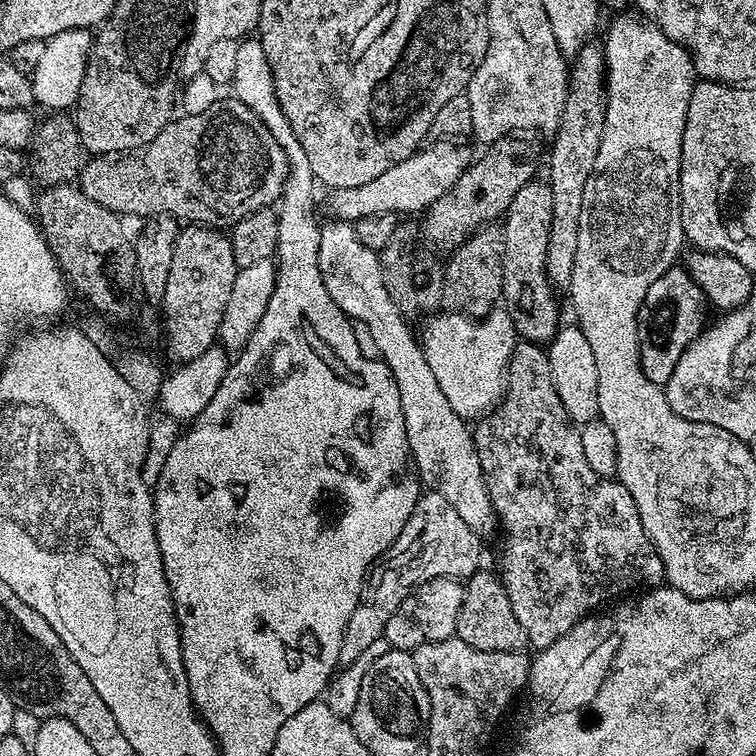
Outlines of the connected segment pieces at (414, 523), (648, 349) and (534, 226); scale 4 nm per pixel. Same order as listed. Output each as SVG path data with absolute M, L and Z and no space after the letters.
M428 490L421 495L419 502L414 506L406 526L402 526L402 534L384 552L383 556L372 565L365 581L364 589L360 591L358 606L354 606L354 614L350 614L350 622L346 622L346 630L342 634L342 646L338 650L340 664L352 664L354 658L359 658L367 648L378 642L386 630L386 622L390 622L390 614L402 606L402 602L422 582L439 576L449 576L458 581L465 581L473 576L481 567L480 564L481 537L477 536L466 522L462 522L461 516L454 511L454 506L442 498L442 494Z
M680 266L666 270L666 274L662 274L662 278L658 278L650 290L646 290L646 298L642 298L636 321L640 339L640 365L650 382L661 386L668 383L683 352L705 327L704 308L704 291L698 282L694 282L692 275Z
M533 178L522 186L502 217L504 241L504 290L502 304L514 322L517 337L534 344L547 345L561 327L560 308L556 305L554 285L546 270L546 246L550 238L550 218L554 210L552 191L543 179Z

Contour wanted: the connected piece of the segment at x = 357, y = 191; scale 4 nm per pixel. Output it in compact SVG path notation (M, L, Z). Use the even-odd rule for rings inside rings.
M444 138L435 142L437 144L425 143L410 158L390 166L390 170L378 174L378 178L373 178L362 186L335 189L328 200L329 206L336 211L333 212L335 219L355 222L369 218L404 216L407 212L424 214L432 203L437 202L458 182L470 163L470 155L460 142L449 142Z

